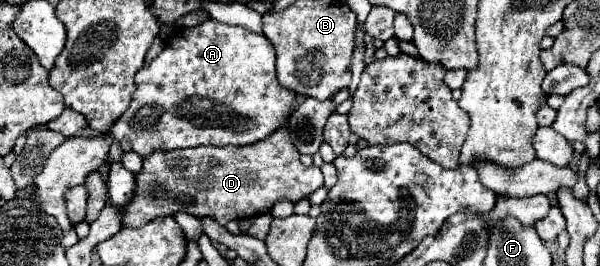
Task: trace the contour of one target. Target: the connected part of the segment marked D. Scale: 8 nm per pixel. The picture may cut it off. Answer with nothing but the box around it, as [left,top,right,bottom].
[125,125,323,227]

